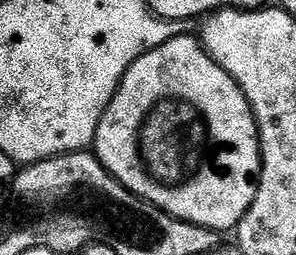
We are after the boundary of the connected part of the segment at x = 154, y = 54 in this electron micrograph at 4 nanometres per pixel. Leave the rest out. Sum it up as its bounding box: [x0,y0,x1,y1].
[94,36,262,232]

